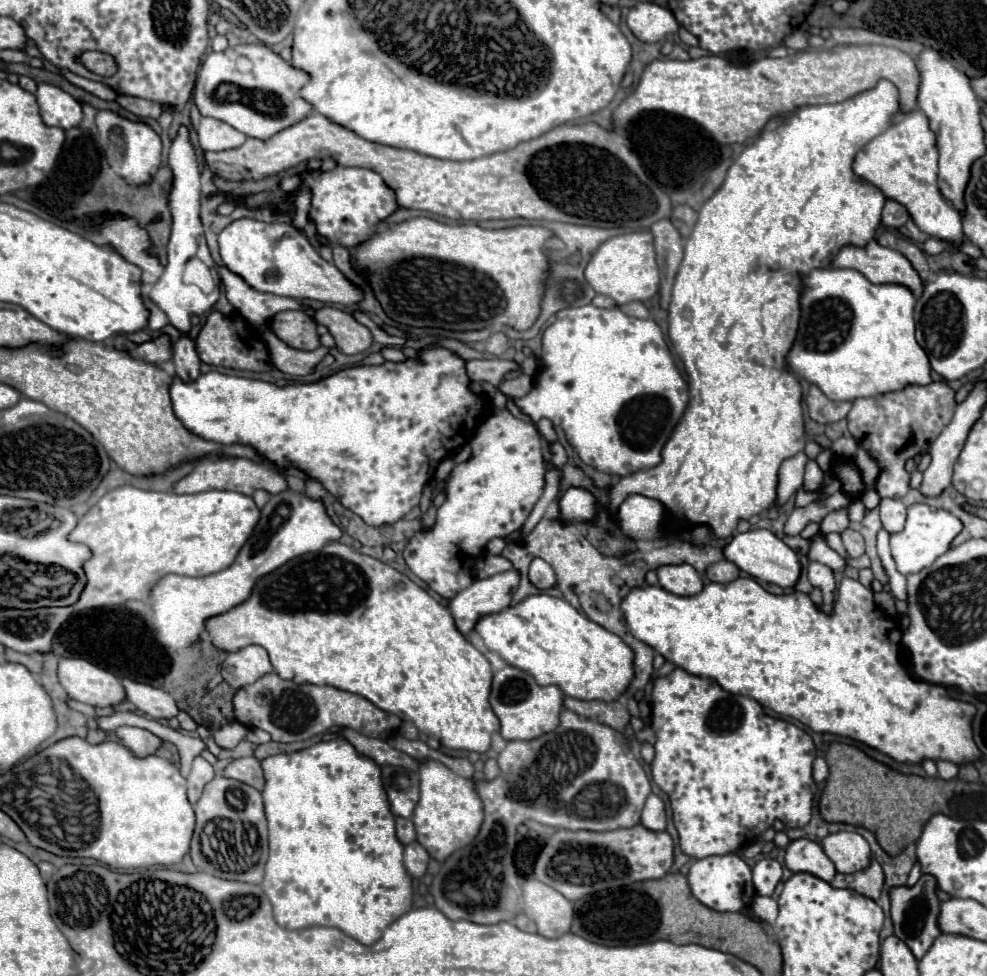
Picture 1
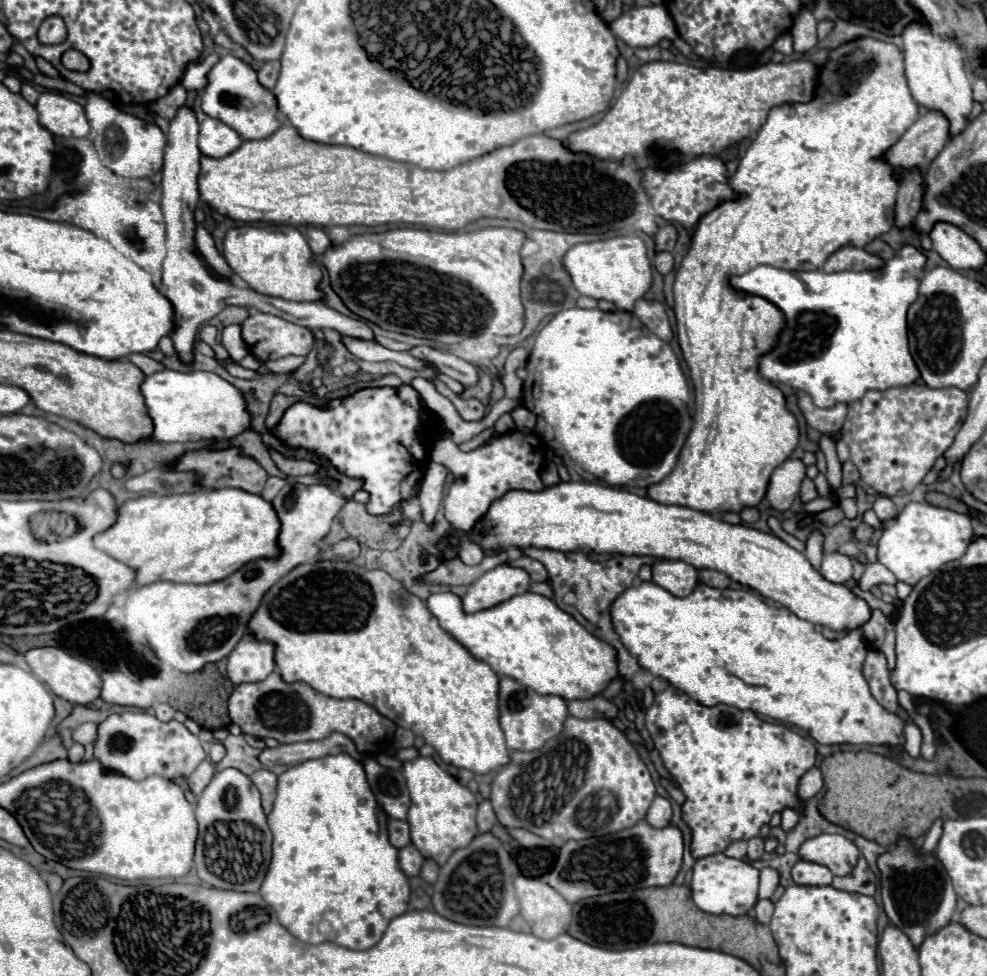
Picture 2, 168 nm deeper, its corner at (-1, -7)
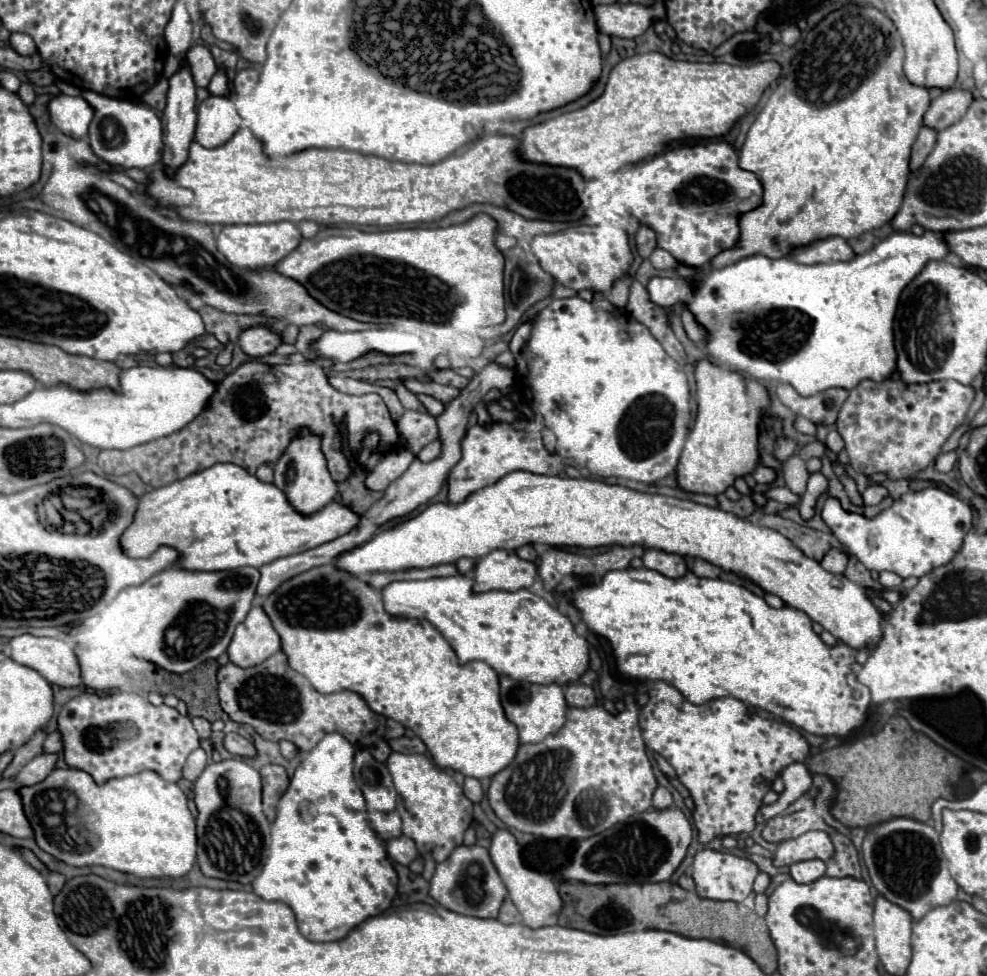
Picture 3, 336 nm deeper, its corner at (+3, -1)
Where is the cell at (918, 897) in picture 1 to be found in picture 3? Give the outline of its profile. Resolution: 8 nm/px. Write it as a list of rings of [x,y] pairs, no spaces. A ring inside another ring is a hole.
[[[906,817],[888,819],[874,825],[866,833],[862,849],[864,863],[878,893],[888,897],[888,901],[908,909],[914,921],[924,917],[928,909],[934,909],[936,905],[948,905],[956,899],[958,885],[948,873],[938,833],[932,825]]]

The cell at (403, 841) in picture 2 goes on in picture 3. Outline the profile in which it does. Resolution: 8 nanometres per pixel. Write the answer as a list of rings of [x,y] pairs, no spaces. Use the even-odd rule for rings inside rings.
[[[368,811],[368,823],[374,829],[374,833],[384,841],[390,841],[392,837],[402,835],[402,821],[396,811],[392,811],[392,813]]]

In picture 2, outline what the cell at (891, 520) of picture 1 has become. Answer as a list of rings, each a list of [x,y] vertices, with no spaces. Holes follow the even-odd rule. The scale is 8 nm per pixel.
[[[876,497],[878,501],[874,501],[874,513],[880,517],[880,521],[890,521],[898,517],[898,507],[894,505],[894,501],[890,501],[890,497]]]

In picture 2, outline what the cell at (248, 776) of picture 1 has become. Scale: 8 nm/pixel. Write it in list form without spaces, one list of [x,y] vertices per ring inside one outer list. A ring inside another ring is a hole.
[[[258,769],[250,775],[250,781],[256,785],[256,789],[262,795],[262,807],[266,813],[272,809],[272,803],[276,797],[276,779],[278,777],[268,769]]]

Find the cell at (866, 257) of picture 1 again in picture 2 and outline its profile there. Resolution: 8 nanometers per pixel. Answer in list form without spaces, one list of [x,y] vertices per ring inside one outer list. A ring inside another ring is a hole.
[[[842,247],[828,257],[824,271],[876,271],[884,261],[860,247]]]

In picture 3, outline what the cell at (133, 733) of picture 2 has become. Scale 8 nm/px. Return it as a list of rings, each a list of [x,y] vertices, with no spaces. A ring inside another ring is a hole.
[[[80,693],[78,697],[70,699],[60,715],[58,715],[58,731],[62,737],[64,745],[64,761],[68,767],[86,771],[92,775],[92,779],[102,785],[110,779],[116,777],[126,777],[134,775],[140,771],[154,771],[158,773],[164,781],[180,781],[182,779],[182,767],[186,763],[186,757],[192,749],[200,747],[200,739],[196,735],[196,729],[192,727],[192,721],[184,715],[180,715],[174,707],[168,705],[152,705],[144,697],[136,693],[108,693],[108,695],[98,695],[98,693]]]

